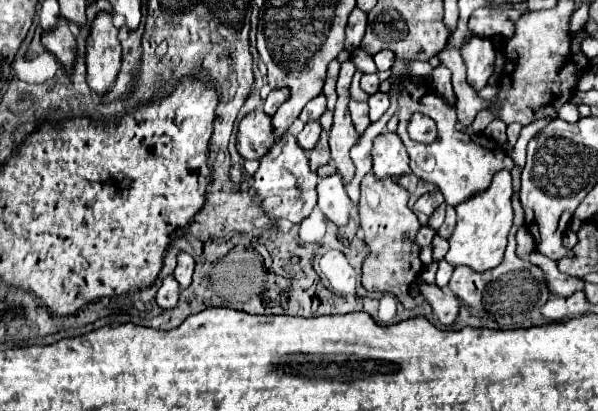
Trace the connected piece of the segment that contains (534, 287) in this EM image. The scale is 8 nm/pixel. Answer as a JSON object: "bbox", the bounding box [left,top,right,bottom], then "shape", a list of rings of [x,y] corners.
{"bbox":[449,201,551,329],"shape":[[[513,201],[513,209],[515,209],[515,225],[509,233],[509,245],[505,251],[505,259],[501,261],[501,265],[497,265],[495,269],[483,271],[483,279],[485,281],[473,281],[473,269],[469,267],[455,267],[455,273],[449,281],[451,291],[469,307],[477,309],[481,313],[483,319],[493,321],[499,329],[513,329],[513,327],[523,327],[523,323],[537,313],[551,297],[547,281],[543,277],[543,271],[537,265],[531,265],[529,261],[523,261],[517,257],[515,251],[515,231],[517,225],[523,225],[523,209],[519,201]]]}

